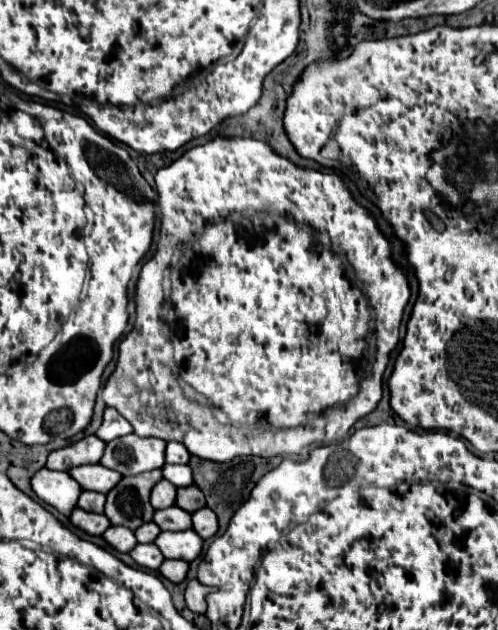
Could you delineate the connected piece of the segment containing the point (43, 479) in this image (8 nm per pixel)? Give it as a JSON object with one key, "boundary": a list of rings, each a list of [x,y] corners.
{"boundary":[[[48,467],[40,469],[32,477],[34,493],[54,509],[64,515],[70,515],[78,503],[82,487],[66,471],[52,471]]]}

